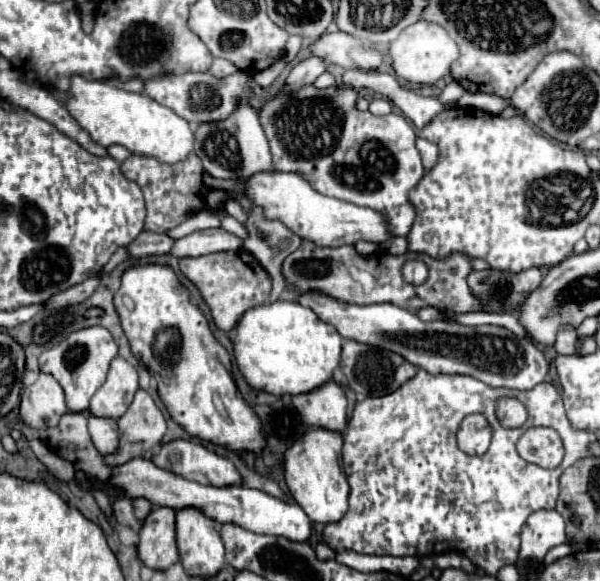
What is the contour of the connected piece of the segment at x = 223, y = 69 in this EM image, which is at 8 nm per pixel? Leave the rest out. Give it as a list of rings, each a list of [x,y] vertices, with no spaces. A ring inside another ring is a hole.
[[[214,58],[212,66],[210,66],[210,74],[212,74],[212,76],[218,76],[218,78],[224,78],[224,76],[236,72],[236,70],[238,70],[238,68],[236,68],[232,62],[224,60],[224,58]]]

